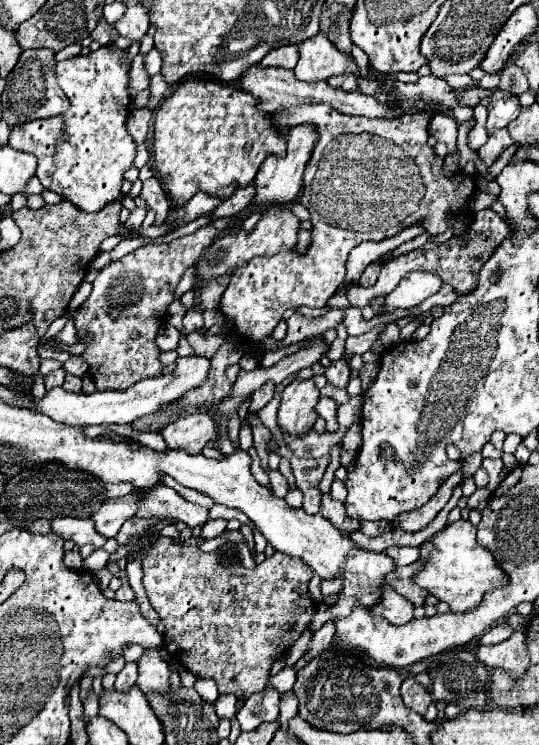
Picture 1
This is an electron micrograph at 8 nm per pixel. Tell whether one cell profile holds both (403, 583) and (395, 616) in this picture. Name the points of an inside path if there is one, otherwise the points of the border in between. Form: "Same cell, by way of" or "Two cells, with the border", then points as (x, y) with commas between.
Two cells, with the border (386, 585), (394, 588), (395, 592), (407, 598), (409, 602), (414, 604), (414, 607)

